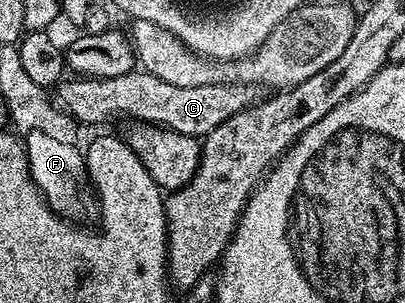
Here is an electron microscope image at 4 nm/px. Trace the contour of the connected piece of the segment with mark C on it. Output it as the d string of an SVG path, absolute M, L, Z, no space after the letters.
M132 70L104 80L67 78L54 89L53 96L58 107L80 125L103 124L118 116L128 116L131 122L157 124L161 128L202 138L217 130L225 118L233 118L233 114L256 103L261 96L259 92L254 84L220 82L205 86L169 86L169 82L161 82L161 78L151 72Z

